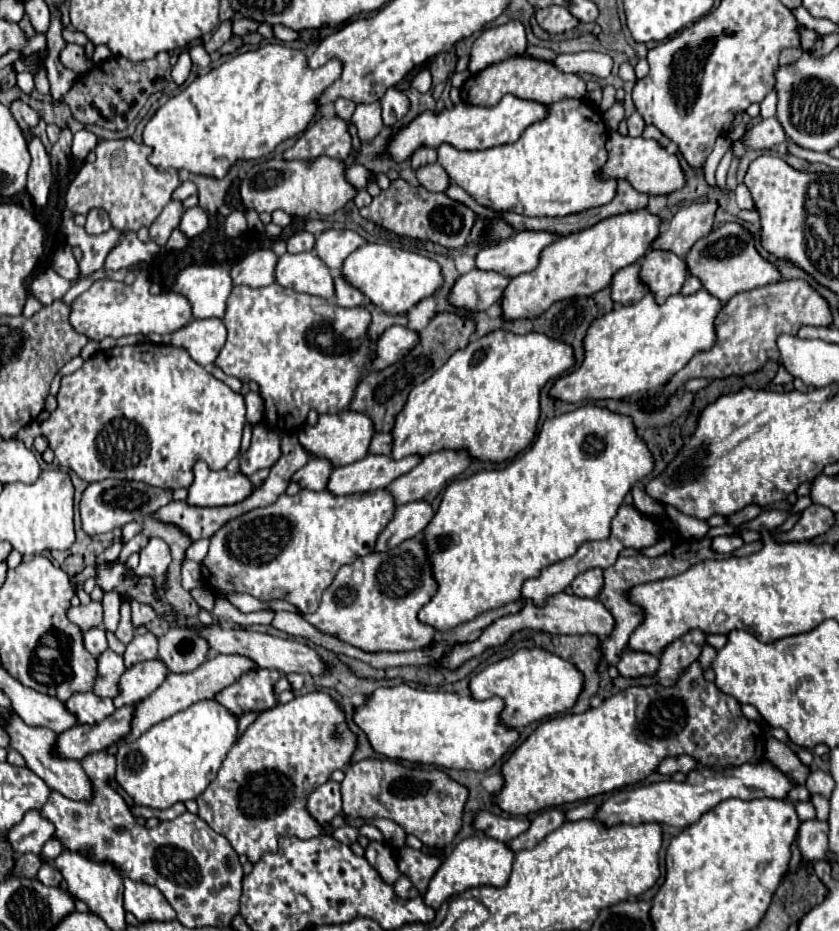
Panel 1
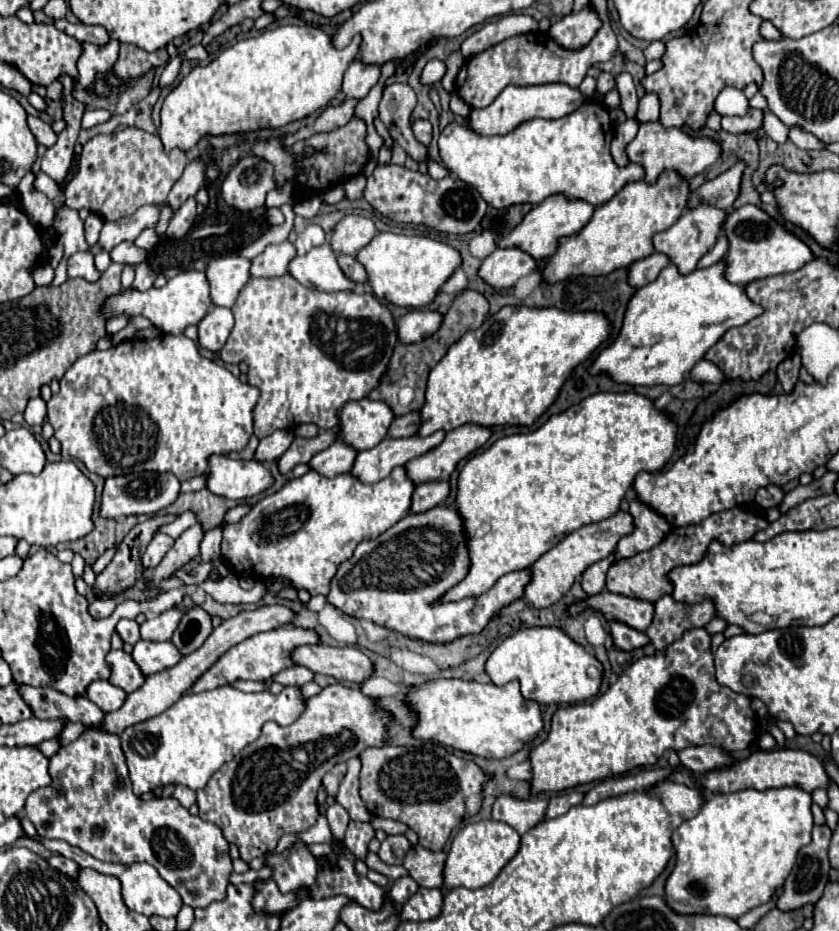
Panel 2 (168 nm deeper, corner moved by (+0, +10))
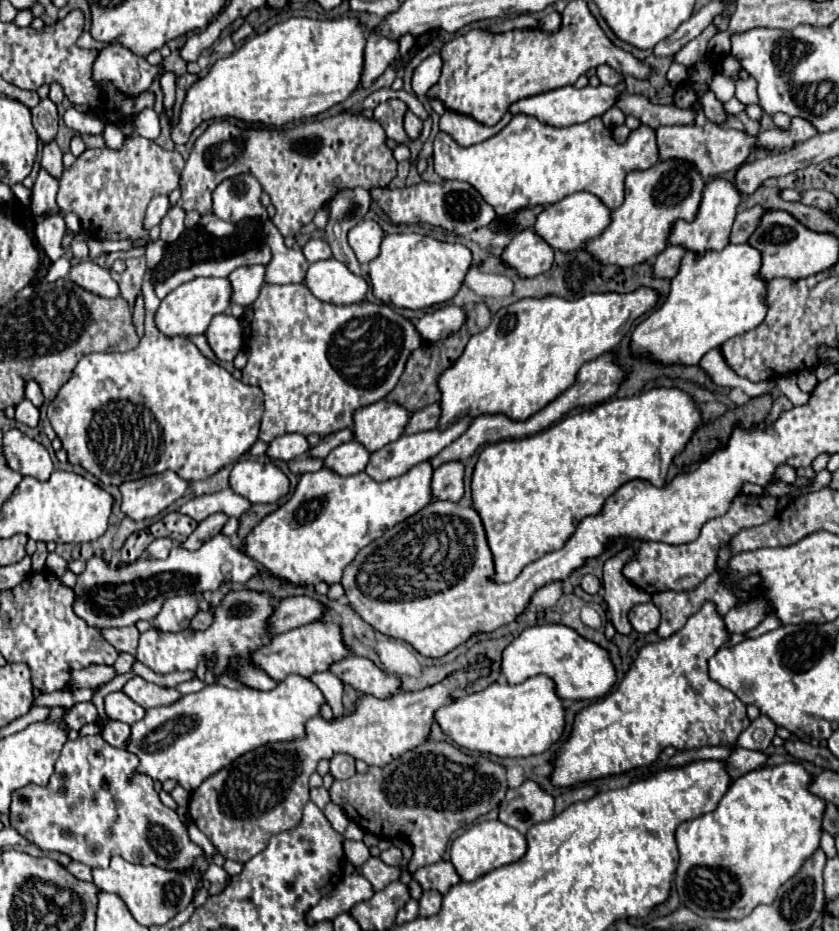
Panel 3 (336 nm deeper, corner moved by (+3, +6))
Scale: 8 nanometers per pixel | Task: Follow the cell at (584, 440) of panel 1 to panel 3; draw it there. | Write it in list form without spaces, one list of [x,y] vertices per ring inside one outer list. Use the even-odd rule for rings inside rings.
[[[660,386],[660,388],[652,388],[652,390],[646,390],[642,394],[636,394],[636,396],[630,396],[630,398],[614,398],[610,402],[602,402],[602,404],[596,404],[576,416],[566,416],[562,418],[560,422],[548,426],[546,430],[534,434],[534,436],[528,436],[528,438],[518,438],[518,440],[504,440],[504,442],[496,442],[496,444],[490,444],[486,446],[480,456],[478,456],[478,462],[476,462],[476,468],[474,468],[474,476],[472,476],[472,500],[474,500],[474,508],[478,510],[478,514],[482,516],[482,522],[484,522],[484,528],[486,528],[486,536],[488,536],[488,544],[490,544],[490,550],[492,550],[492,556],[494,556],[494,566],[496,566],[496,576],[494,580],[496,582],[512,582],[524,566],[536,562],[538,558],[542,558],[544,554],[548,552],[554,552],[554,550],[560,550],[568,538],[574,534],[578,522],[584,518],[584,516],[592,516],[592,514],[598,514],[604,500],[608,496],[612,496],[622,484],[630,482],[630,480],[646,480],[650,482],[652,486],[656,488],[662,488],[666,484],[666,474],[668,474],[668,468],[670,468],[670,462],[674,460],[674,456],[678,456],[686,444],[690,442],[690,438],[694,436],[694,432],[704,426],[704,418],[702,418],[702,412],[698,408],[698,402],[684,390],[672,386],[672,388],[666,388],[666,386]]]

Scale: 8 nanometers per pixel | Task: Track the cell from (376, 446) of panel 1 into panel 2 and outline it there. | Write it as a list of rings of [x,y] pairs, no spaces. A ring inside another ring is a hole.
[[[411,412],[407,416],[399,416],[391,422],[387,436],[389,438],[409,438],[415,436],[415,428],[419,428],[419,412]]]

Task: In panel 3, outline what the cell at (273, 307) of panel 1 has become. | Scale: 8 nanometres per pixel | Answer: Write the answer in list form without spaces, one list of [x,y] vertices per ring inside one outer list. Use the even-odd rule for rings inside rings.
[[[264,284],[256,302],[246,308],[240,324],[248,346],[248,364],[242,370],[242,382],[258,386],[264,392],[264,416],[260,426],[260,440],[264,442],[272,442],[288,432],[328,436],[344,428],[354,428],[354,412],[388,396],[396,388],[406,360],[422,344],[414,324],[396,314],[390,306],[372,302],[350,306],[328,304],[318,300],[304,284]]]

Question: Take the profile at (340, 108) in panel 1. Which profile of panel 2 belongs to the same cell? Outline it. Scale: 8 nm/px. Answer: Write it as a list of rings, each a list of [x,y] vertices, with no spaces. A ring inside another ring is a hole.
[[[355,58],[355,62],[351,62],[351,66],[343,76],[341,92],[345,94],[345,98],[361,100],[377,84],[379,74],[381,74],[379,66],[365,66],[365,64],[359,64],[359,58]]]

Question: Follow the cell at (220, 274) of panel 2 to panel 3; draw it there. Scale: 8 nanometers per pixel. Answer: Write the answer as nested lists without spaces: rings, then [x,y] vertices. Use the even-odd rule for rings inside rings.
[[[242,266],[236,268],[228,278],[232,282],[232,302],[250,306],[264,286],[264,274],[266,266]]]

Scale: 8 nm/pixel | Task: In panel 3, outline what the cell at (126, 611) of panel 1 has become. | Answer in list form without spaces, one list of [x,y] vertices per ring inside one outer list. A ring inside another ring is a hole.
[[[126,626],[126,628],[104,628],[100,630],[102,638],[106,642],[110,642],[116,652],[128,652],[128,654],[136,654],[136,646],[138,646],[138,636],[140,632],[136,630],[136,626]]]

